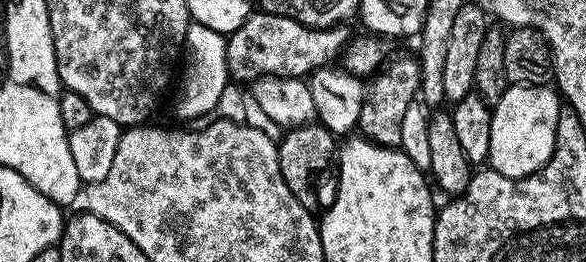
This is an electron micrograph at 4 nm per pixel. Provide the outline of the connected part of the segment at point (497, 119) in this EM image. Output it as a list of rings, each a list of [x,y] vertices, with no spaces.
[[[509,86],[500,97],[500,101],[493,104],[490,116],[490,158],[489,166],[498,171],[506,179],[523,179],[525,175],[536,173],[552,157],[556,145],[556,125],[560,110],[560,95],[557,90],[543,86]]]

